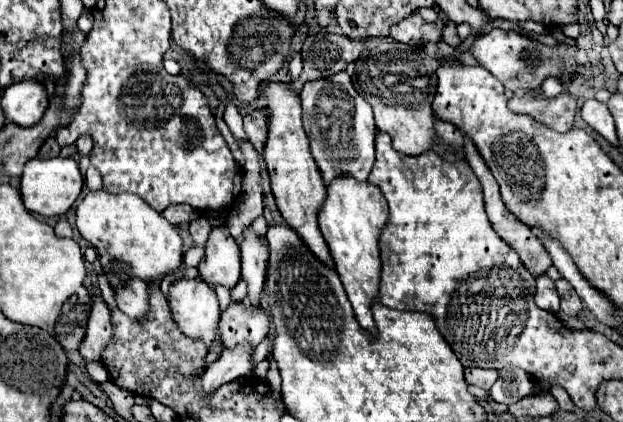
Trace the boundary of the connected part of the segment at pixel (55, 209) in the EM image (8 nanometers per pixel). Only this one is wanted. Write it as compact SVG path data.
M33 158L21 176L21 196L23 204L29 212L41 214L41 216L61 216L65 214L83 188L83 176L79 172L79 166L73 158Z

